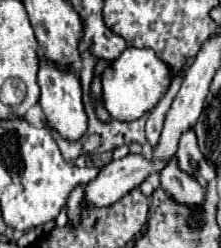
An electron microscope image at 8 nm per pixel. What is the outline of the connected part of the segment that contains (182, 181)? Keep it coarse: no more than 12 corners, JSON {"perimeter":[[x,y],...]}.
{"perimeter":[[176,167],[160,171],[172,201],[190,207],[188,227],[200,229],[204,189]]}

